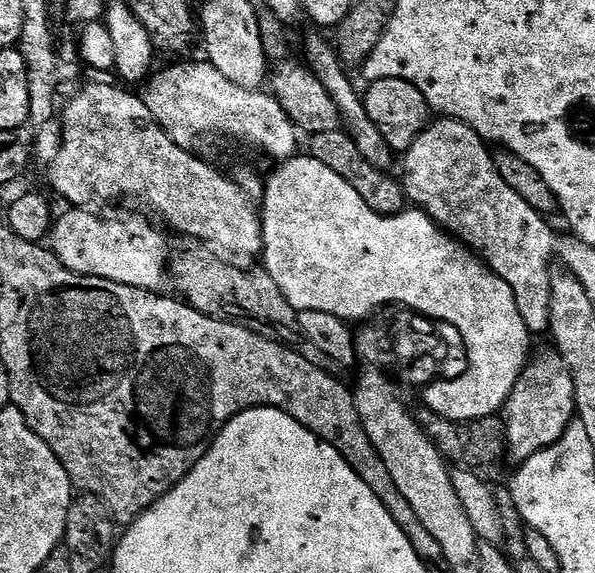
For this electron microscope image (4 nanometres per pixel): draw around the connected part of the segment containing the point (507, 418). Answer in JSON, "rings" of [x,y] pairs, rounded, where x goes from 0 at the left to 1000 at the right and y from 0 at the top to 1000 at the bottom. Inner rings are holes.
{"rings":[[[931,607],[904,611],[901,609],[887,623],[886,639],[876,649],[862,684],[852,693],[852,707],[842,717],[842,728],[852,749],[849,792],[854,801],[859,798],[866,810],[877,810],[882,803],[894,799],[903,789],[909,789],[916,782],[928,778],[936,768],[943,768],[943,761],[953,752],[955,740],[963,735],[970,723],[963,656],[956,649],[950,628],[939,620],[939,613]]]}

